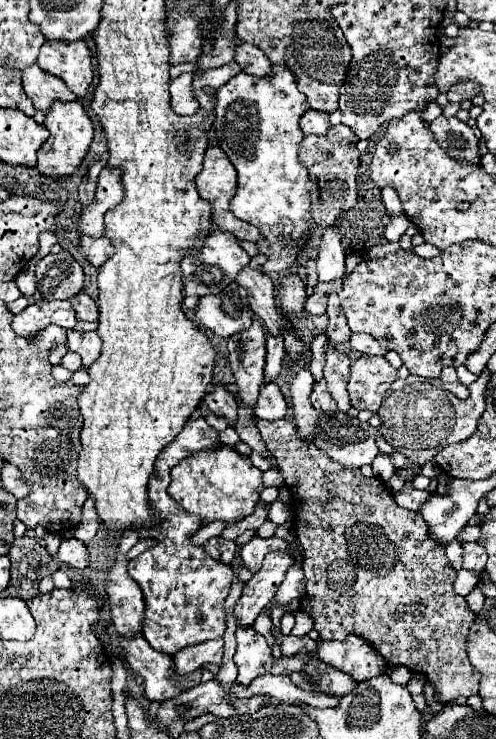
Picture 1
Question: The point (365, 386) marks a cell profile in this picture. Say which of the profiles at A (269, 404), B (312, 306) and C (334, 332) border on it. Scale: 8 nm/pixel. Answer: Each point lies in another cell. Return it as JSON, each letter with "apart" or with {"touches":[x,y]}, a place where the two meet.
{"A":"apart","B":"apart","C":"apart"}

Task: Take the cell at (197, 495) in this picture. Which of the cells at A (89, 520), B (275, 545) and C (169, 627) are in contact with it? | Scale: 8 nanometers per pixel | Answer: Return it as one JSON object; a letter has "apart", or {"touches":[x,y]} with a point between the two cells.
{"A":"apart","B":"apart","C":{"touches":[169,483]}}

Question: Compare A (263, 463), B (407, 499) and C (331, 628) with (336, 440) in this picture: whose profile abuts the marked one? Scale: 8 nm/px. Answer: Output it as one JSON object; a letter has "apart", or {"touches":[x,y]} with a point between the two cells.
{"A":"apart","B":"apart","C":{"touches":[319,447]}}

